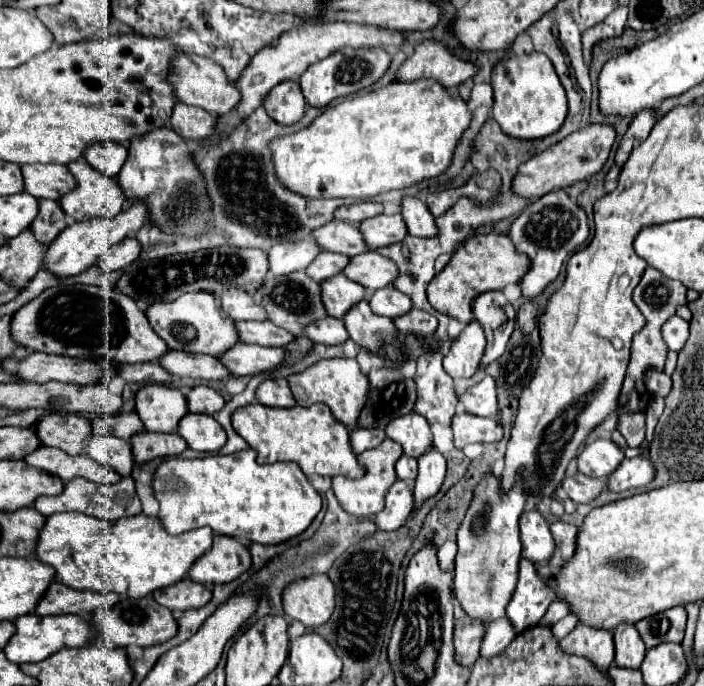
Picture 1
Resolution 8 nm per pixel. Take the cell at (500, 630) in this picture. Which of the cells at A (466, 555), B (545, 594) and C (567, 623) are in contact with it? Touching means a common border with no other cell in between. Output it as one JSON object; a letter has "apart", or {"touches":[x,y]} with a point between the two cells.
{"A":{"touches":[496,619]},"B":{"touches":[512,623]},"C":"apart"}

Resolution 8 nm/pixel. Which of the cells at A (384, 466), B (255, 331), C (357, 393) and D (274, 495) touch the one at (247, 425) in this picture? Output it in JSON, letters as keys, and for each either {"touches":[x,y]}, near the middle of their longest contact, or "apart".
{"A":{"touches":[353,478]},"B":"apart","C":{"touches":[330,411]},"D":{"touches":[277,462]}}

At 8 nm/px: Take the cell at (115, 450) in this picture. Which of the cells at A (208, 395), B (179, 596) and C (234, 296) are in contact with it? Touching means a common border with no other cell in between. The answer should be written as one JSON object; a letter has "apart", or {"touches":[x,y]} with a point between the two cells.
{"A":"apart","B":"apart","C":"apart"}

